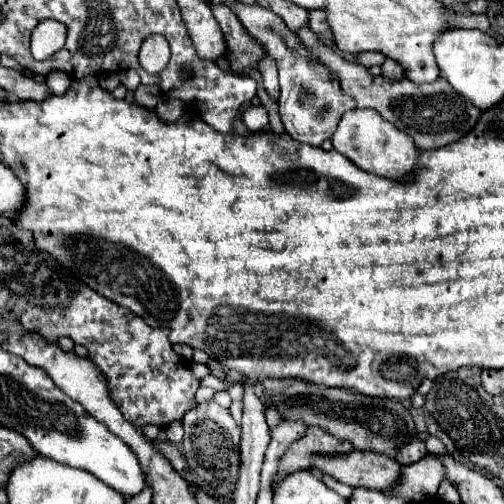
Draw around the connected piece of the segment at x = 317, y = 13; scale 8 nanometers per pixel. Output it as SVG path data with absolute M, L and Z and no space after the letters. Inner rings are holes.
M313 10L309 12L309 28L315 32L315 34L323 34L329 30L329 24L327 24L327 16L323 10Z

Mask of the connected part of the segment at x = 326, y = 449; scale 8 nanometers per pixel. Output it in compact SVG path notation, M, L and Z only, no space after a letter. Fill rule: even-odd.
M311 426L307 430L307 436L303 436L303 440L297 440L281 458L279 468L277 468L273 482L271 482L271 490L285 476L289 476L297 470L313 470L315 468L313 466L315 456L343 456L349 452L351 452L351 444L331 436L329 432L325 432L319 426Z

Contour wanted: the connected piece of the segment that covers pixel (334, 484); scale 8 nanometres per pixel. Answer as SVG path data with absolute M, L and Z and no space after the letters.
M325 474L325 476L323 476L323 482L325 482L331 490L339 492L341 496L347 496L347 498L349 498L349 496L353 494L353 488L349 488L349 486L345 486L345 484L341 484L341 482L337 482L333 476L327 476L327 474Z

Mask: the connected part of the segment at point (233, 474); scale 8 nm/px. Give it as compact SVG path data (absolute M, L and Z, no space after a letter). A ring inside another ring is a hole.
M201 402L183 416L183 454L189 466L207 480L219 496L231 496L239 474L239 438L241 428L235 424L231 412L215 402Z

